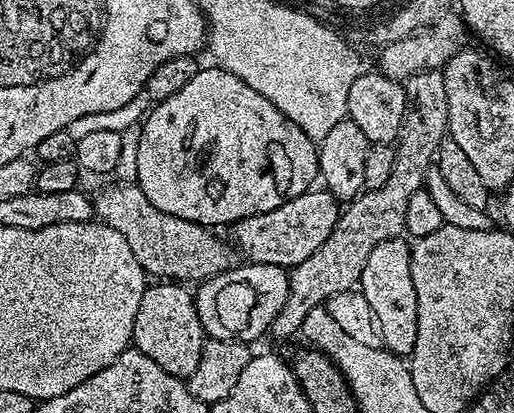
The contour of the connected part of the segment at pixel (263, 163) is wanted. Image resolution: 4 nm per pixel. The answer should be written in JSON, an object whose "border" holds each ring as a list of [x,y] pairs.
{"border":[[[210,66],[205,68],[204,71],[203,68],[196,70],[195,75],[189,81],[185,81],[185,85],[181,85],[181,89],[177,89],[177,93],[158,100],[152,106],[155,108],[152,111],[150,108],[146,112],[145,118],[139,127],[137,186],[143,190],[145,197],[149,197],[149,201],[153,201],[153,205],[157,205],[157,209],[161,209],[161,213],[169,213],[173,217],[184,219],[190,223],[202,223],[204,225],[231,223],[233,225],[240,219],[248,219],[250,215],[260,215],[269,209],[275,209],[286,199],[297,197],[302,191],[308,190],[314,184],[311,182],[314,179],[316,182],[319,175],[319,153],[316,140],[309,138],[297,125],[293,125],[293,121],[285,118],[281,113],[281,109],[277,109],[277,105],[273,105],[265,97],[261,97],[261,93],[257,93],[257,89],[245,85],[245,81],[241,81],[241,77],[229,73],[224,67]]]}

